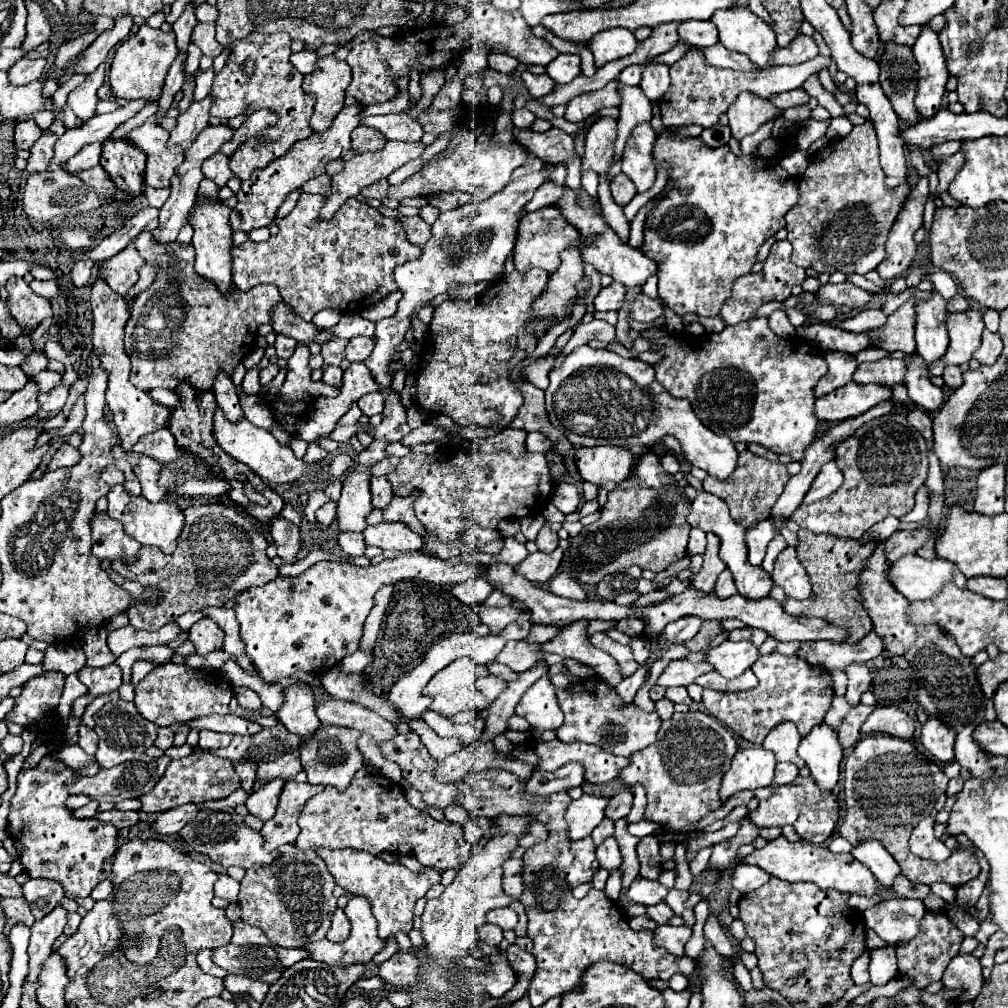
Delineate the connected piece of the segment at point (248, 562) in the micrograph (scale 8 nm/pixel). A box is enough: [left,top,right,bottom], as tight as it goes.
[110,505,278,631]

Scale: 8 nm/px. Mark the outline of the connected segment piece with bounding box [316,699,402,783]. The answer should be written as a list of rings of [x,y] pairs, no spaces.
[[[328,699],[328,701],[320,701],[316,703],[316,715],[320,719],[322,725],[338,725],[338,727],[350,727],[350,729],[358,729],[362,735],[358,739],[358,749],[362,751],[364,759],[370,761],[372,765],[380,767],[382,769],[382,775],[388,777],[390,781],[400,781],[402,779],[402,773],[400,773],[400,767],[396,763],[390,763],[382,757],[380,753],[380,743],[386,741],[386,739],[392,739],[396,737],[396,727],[390,723],[390,721],[384,721],[378,713],[366,709],[364,705],[356,705],[356,703],[350,703],[350,701],[338,701],[338,699]]]

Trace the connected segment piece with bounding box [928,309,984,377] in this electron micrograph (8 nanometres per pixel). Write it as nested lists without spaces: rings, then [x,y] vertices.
[[[978,309],[950,313],[946,317],[946,325],[948,325],[948,335],[950,335],[950,345],[944,357],[940,357],[940,361],[932,361],[932,365],[928,365],[932,377],[940,377],[944,367],[948,365],[962,365],[970,361],[972,351],[980,347],[984,321]]]

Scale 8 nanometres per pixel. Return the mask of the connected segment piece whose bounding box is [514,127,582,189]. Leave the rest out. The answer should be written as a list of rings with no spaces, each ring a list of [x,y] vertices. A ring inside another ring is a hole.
[[[518,129],[514,133],[516,141],[524,145],[528,151],[538,155],[546,163],[564,161],[568,173],[564,179],[564,185],[572,189],[580,189],[581,186],[581,157],[574,151],[574,141],[568,133],[562,129],[548,129],[544,133],[534,133],[530,129]]]

